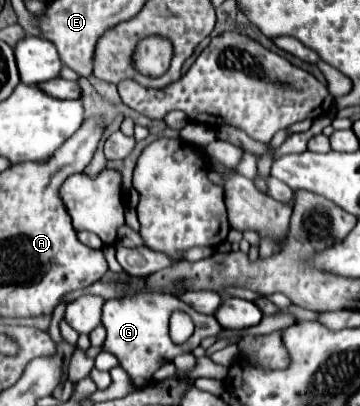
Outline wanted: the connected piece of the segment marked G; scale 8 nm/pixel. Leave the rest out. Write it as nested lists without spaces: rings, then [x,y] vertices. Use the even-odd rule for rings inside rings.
[[[137,294],[131,298],[113,298],[103,304],[103,326],[107,328],[107,340],[105,350],[115,354],[121,362],[121,368],[129,374],[135,388],[145,386],[151,382],[151,374],[163,364],[173,360],[177,354],[191,352],[199,346],[199,342],[207,336],[219,334],[223,328],[221,324],[207,314],[199,314],[191,306],[187,306],[183,300],[169,296],[169,294]],[[173,310],[183,310],[191,316],[195,324],[193,336],[183,344],[173,344],[169,338],[169,316]]]

